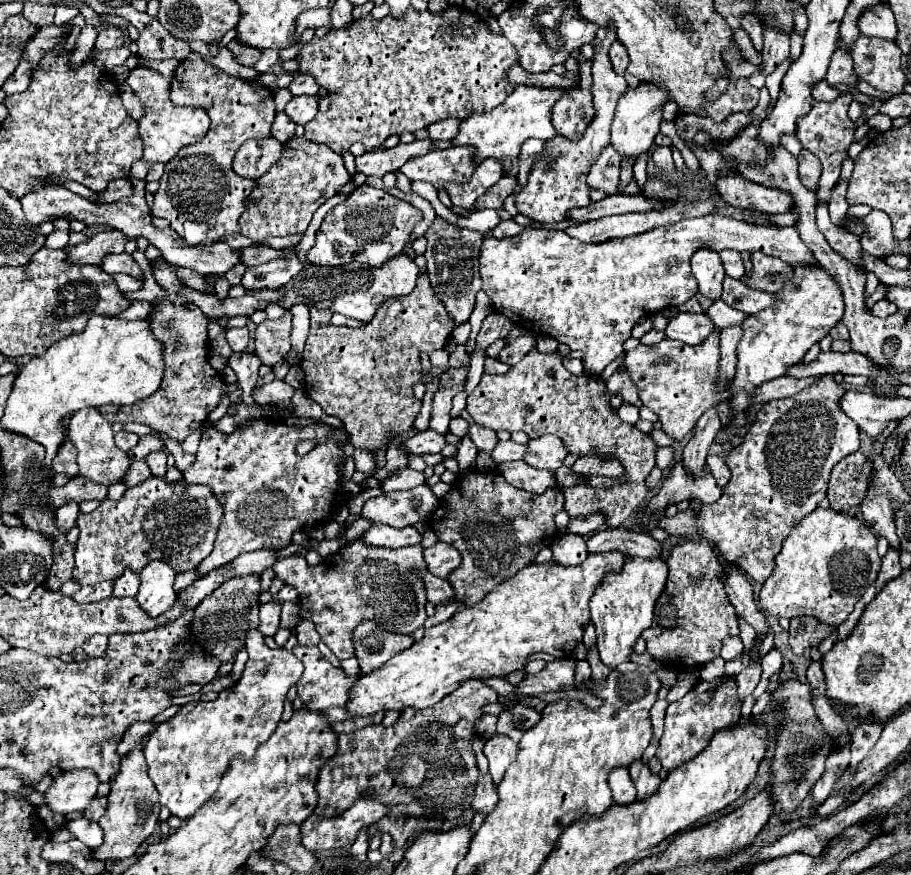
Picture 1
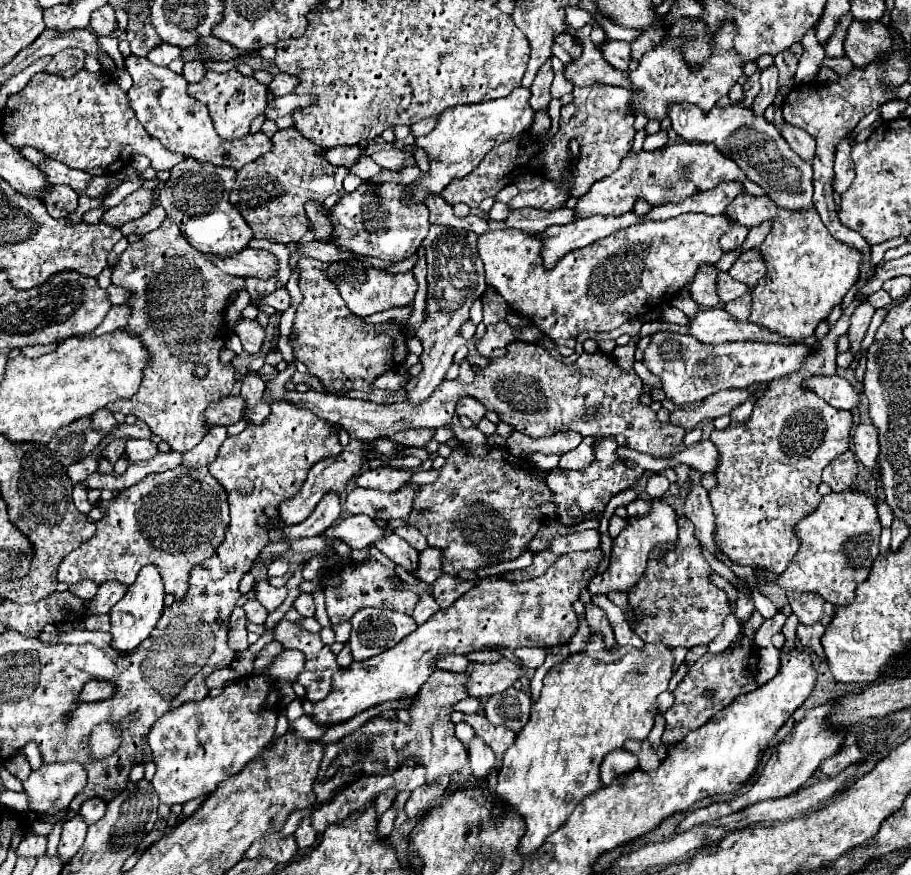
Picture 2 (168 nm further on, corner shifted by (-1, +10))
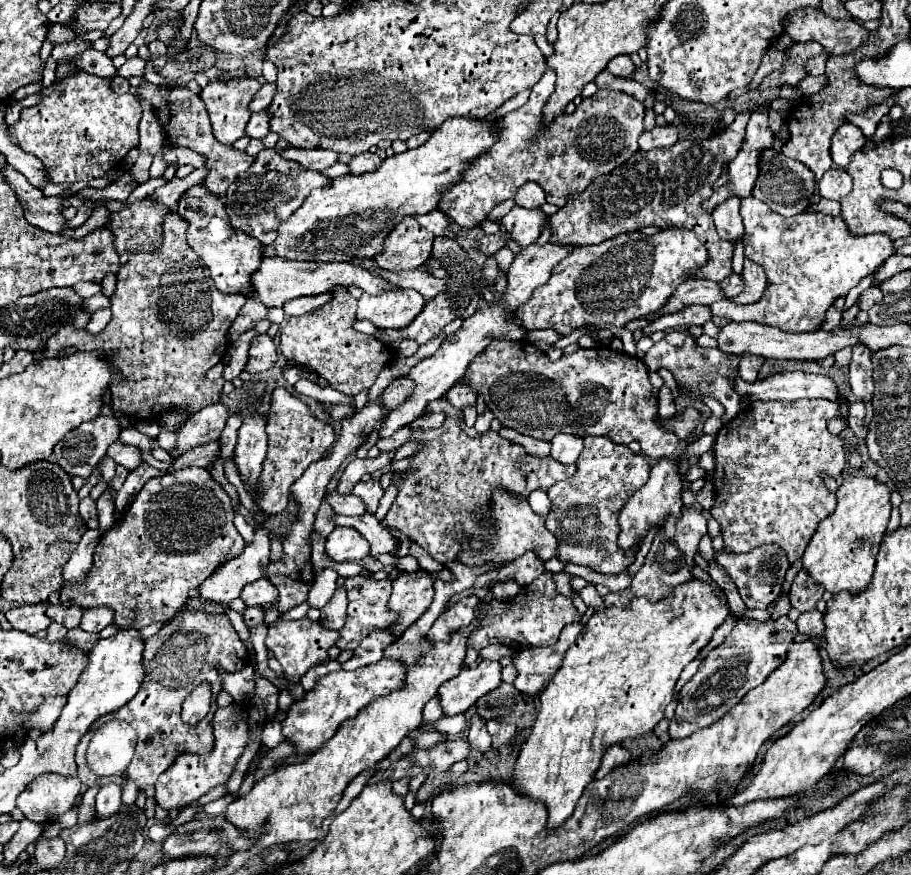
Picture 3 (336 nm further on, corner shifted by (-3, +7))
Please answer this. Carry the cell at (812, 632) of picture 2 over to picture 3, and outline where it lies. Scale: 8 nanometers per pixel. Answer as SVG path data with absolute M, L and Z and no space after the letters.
M814 609L814 611L806 613L806 615L800 615L796 625L798 625L800 633L804 633L804 635L808 635L812 639L824 635L824 615L818 609Z

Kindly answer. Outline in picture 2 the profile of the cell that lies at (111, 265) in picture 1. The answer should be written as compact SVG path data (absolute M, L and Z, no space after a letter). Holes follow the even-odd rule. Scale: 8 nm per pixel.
M166 218L160 228L148 232L124 250L112 272L112 284L130 292L126 300L130 318L124 330L142 340L150 362L136 396L118 400L106 408L126 416L134 414L174 452L188 452L198 446L208 432L202 420L206 406L228 396L236 382L232 364L222 364L218 354L226 342L224 336L230 334L224 322L224 310L234 294L246 290L244 280L220 272L214 262L206 254L196 252L182 238L176 224ZM196 364L208 368L206 378L194 378L192 368Z

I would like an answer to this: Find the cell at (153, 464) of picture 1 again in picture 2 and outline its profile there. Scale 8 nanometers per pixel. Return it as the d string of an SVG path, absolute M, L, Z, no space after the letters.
M130 438L130 440L126 440L124 454L126 454L128 462L134 464L134 462L140 462L140 460L150 460L150 458L154 458L154 456L158 454L158 450L156 450L156 444L150 442L150 440Z

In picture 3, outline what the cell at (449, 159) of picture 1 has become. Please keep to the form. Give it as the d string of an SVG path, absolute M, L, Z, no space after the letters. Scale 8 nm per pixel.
M362 153L362 155L356 155L348 163L348 167L350 167L350 173L358 175L358 173L368 173L368 171L378 169L380 163L382 163L382 159L376 153Z

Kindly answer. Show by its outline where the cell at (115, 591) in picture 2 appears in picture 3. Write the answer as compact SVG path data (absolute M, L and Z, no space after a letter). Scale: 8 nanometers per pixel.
M88 607L82 615L82 623L80 627L84 631L92 631L92 633L98 633L100 629L104 629L106 625L110 625L114 619L114 611L110 611L110 607Z

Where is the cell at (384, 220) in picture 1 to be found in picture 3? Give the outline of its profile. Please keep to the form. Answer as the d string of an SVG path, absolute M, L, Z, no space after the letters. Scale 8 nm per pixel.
M404 217L390 235L384 239L384 251L374 259L378 267L388 271L404 271L418 269L430 257L434 235L418 225L414 217Z

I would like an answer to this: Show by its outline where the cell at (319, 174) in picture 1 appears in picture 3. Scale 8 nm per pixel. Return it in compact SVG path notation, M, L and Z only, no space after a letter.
M280 139L276 147L262 149L256 155L252 167L238 175L238 179L230 185L230 191L226 191L224 197L226 213L230 217L232 227L248 233L250 237L256 237L262 245L274 243L274 239L278 237L278 223L286 221L304 203L312 189L328 187L332 183L330 177L318 171L310 171L296 161L284 159L282 151L288 147L290 143L286 139Z

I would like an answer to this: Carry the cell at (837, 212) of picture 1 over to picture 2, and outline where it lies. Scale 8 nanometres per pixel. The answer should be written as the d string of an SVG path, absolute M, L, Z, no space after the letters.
M846 136L838 146L836 146L836 160L834 160L834 190L838 194L844 194L852 180L854 180L854 162L850 158L850 136Z

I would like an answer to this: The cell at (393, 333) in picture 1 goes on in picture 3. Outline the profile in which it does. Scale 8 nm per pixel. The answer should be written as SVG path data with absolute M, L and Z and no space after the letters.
M338 285L330 293L330 303L324 303L322 307L304 315L290 317L282 325L278 347L286 359L294 359L298 365L318 373L330 383L332 389L346 395L356 395L374 385L378 373L394 359L394 351L376 337L358 333L354 329L356 299L346 287Z

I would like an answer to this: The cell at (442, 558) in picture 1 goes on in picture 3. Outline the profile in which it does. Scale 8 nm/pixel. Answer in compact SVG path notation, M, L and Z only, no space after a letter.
M418 569L414 573L400 573L392 581L394 589L390 595L390 609L398 611L400 617L394 621L394 635L402 635L432 603L434 597L434 577Z

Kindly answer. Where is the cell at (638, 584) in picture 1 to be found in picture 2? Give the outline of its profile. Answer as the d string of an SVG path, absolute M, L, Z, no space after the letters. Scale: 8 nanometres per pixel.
M652 500L650 512L646 516L636 516L636 518L626 518L626 526L622 528L622 532L612 540L612 556L610 556L610 568L604 574L598 574L590 580L588 590L590 592L628 592L632 586L636 586L636 582L640 580L640 576L646 570L648 564L648 552L658 544L658 542L674 542L678 534L678 526L676 526L676 514L672 510L672 506L664 504L662 500Z

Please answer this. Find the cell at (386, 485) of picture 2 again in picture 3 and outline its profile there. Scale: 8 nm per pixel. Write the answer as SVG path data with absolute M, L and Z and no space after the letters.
M370 479L370 481L366 481L366 483L364 483L364 481L356 483L356 487L352 489L352 493L364 499L364 503L370 507L370 513L376 513L376 509L378 509L378 501L382 499L384 489L382 489L380 481Z

